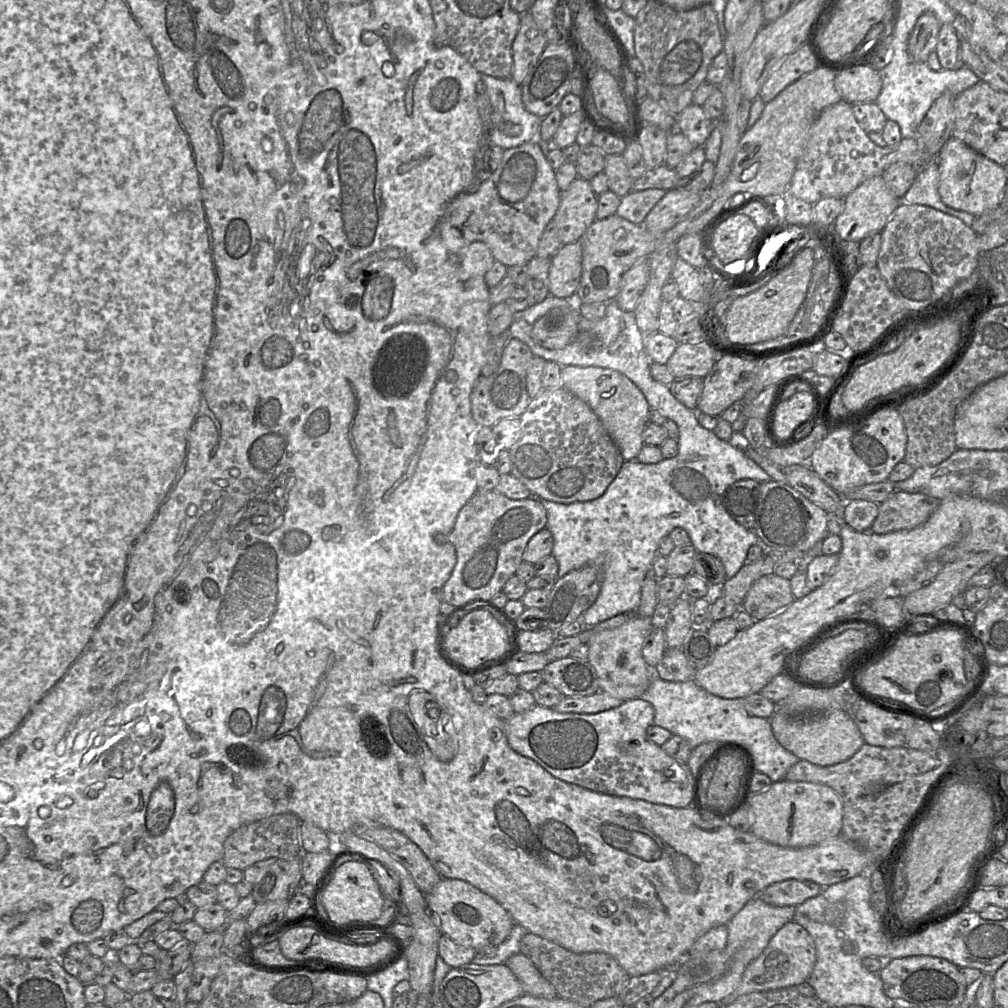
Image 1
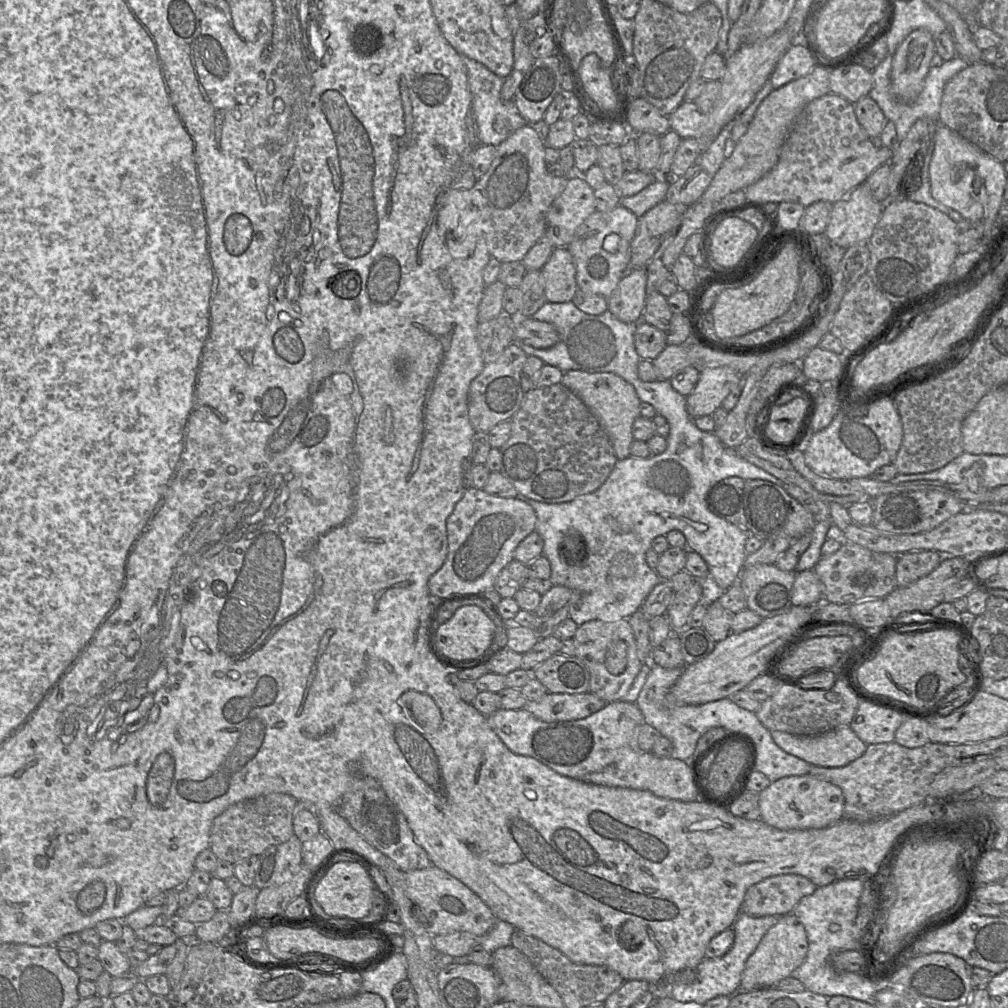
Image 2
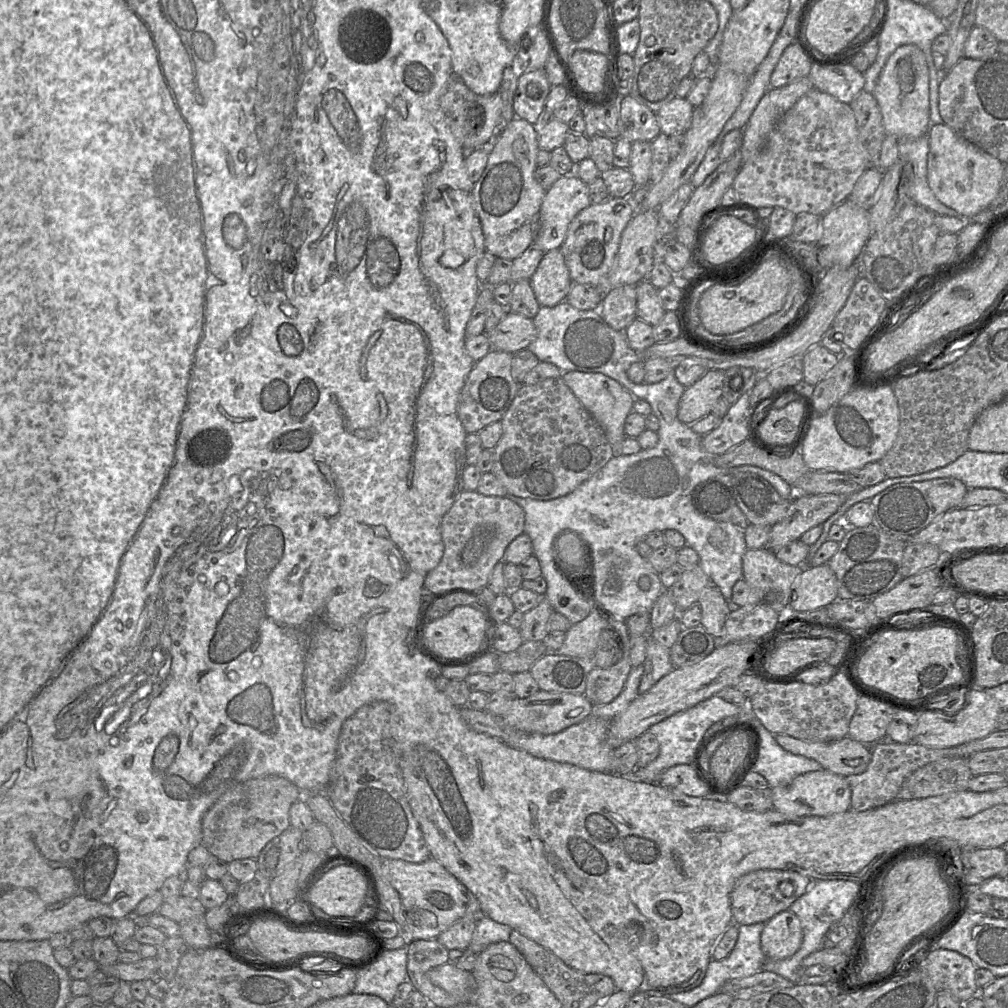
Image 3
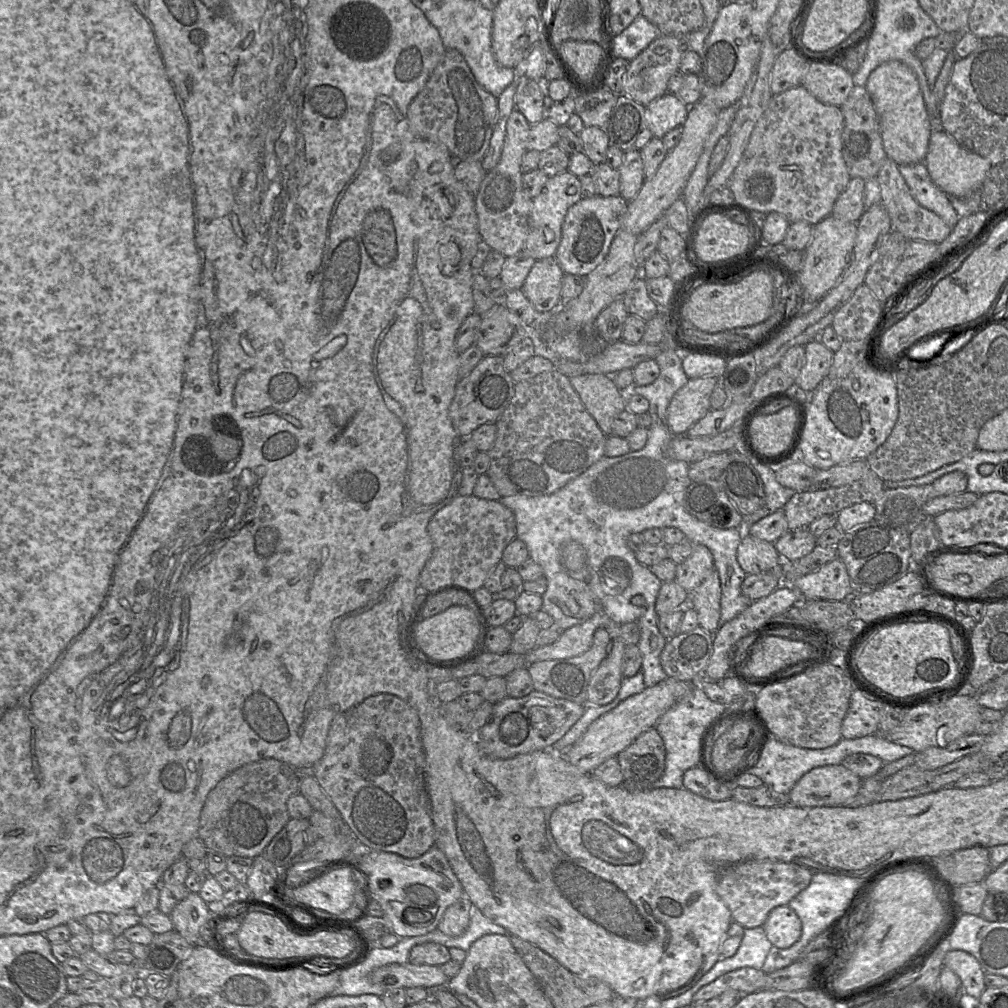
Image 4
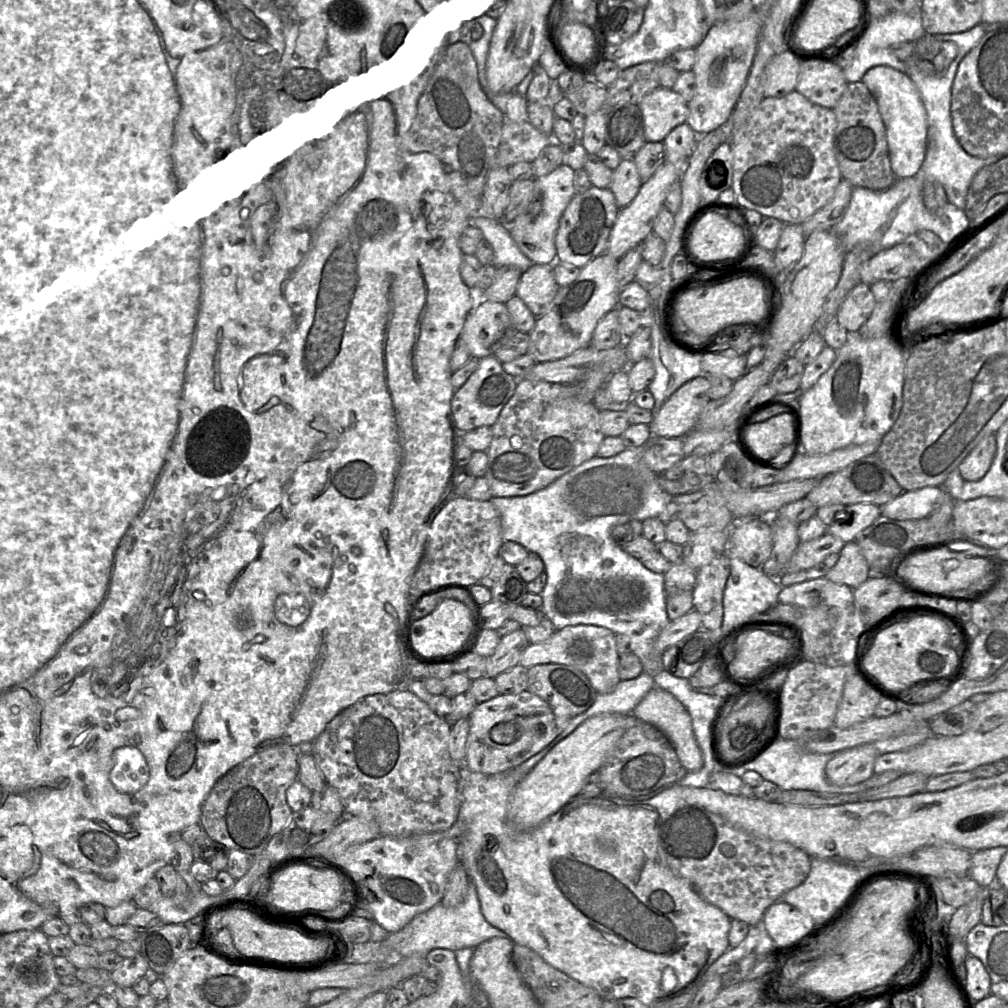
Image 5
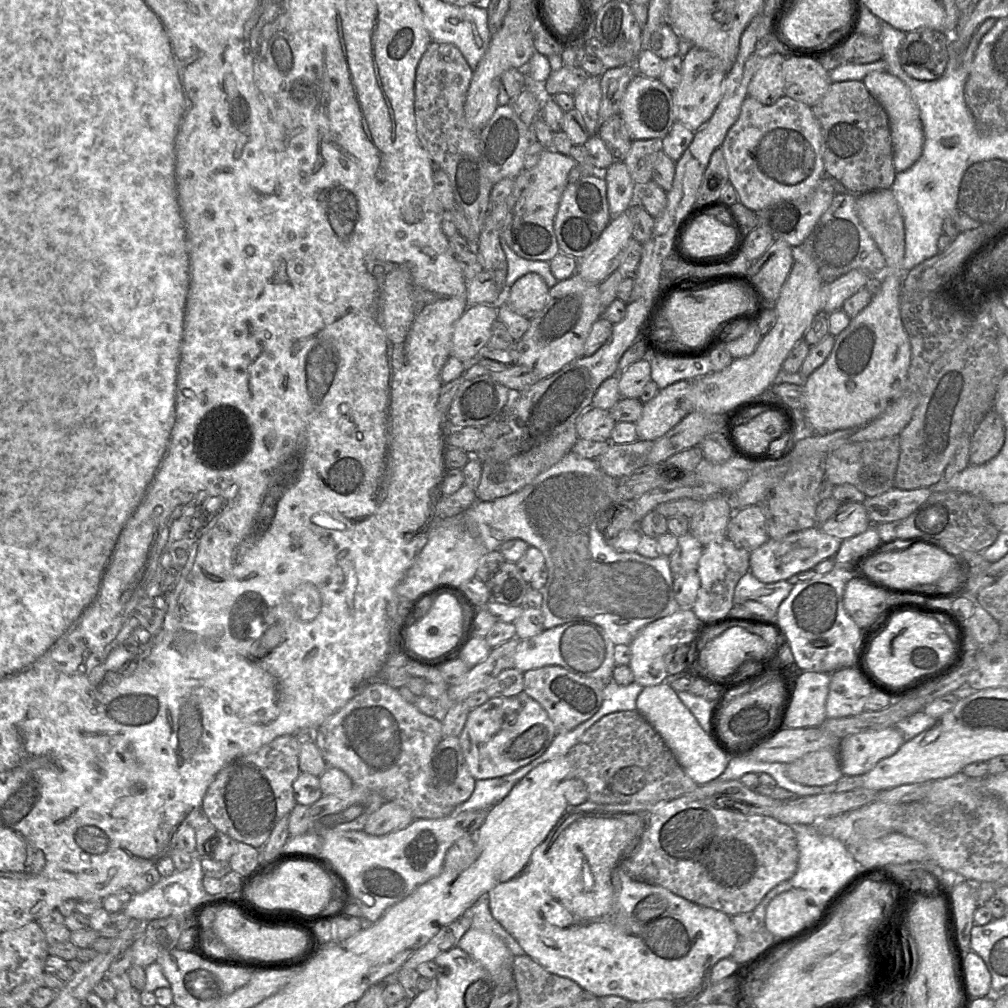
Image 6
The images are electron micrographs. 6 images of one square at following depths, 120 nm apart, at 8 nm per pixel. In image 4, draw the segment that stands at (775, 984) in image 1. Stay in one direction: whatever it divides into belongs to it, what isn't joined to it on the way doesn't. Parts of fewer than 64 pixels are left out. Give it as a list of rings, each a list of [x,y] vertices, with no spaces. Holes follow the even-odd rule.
[[[788,905],[772,909],[763,928],[771,944],[780,949],[791,947],[799,940],[802,933],[800,918]]]

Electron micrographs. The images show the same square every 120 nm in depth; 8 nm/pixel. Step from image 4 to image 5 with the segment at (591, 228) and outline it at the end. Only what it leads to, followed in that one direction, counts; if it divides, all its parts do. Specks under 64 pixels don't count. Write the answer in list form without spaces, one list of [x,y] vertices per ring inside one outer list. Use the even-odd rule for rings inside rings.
[[[590,186],[586,191],[576,193],[559,220],[555,236],[557,261],[582,268],[589,261],[604,253],[619,210],[609,188]]]

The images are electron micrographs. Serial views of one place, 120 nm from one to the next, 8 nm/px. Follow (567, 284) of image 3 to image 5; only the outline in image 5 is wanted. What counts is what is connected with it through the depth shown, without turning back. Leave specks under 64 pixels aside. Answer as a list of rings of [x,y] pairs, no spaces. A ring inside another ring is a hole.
[[[534,263],[522,272],[515,295],[524,301],[536,317],[539,317],[549,308],[558,288],[553,266]]]

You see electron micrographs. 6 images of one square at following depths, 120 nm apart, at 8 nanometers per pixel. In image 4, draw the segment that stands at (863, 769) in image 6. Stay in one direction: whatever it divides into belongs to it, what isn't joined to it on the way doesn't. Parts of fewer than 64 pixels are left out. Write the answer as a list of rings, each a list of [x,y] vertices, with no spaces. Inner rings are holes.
[[[842,764],[814,768],[792,787],[790,805],[798,807],[839,806],[855,796],[862,779]]]

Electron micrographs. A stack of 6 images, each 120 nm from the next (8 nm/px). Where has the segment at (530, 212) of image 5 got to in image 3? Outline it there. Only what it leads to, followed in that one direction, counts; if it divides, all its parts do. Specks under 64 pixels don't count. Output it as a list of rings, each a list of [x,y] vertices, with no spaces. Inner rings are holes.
[[[576,173],[556,180],[540,208],[540,229],[534,243],[543,252],[560,249],[574,217],[591,204],[588,185]]]

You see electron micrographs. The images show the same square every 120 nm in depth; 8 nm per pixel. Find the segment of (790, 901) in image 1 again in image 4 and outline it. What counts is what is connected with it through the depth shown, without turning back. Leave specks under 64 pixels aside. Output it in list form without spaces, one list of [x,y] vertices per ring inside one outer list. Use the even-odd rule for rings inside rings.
[[[747,860],[726,867],[718,876],[716,892],[728,907],[732,921],[743,928],[763,926],[770,911],[787,905],[811,882],[813,871],[804,866],[779,862]]]

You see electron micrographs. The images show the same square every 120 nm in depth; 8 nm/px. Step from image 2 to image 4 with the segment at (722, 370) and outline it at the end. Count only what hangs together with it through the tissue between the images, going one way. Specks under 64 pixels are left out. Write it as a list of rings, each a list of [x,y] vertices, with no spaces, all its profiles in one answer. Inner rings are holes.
[[[689,379],[675,393],[667,409],[668,427],[674,436],[685,435],[710,410],[710,396],[718,384],[718,379]]]

